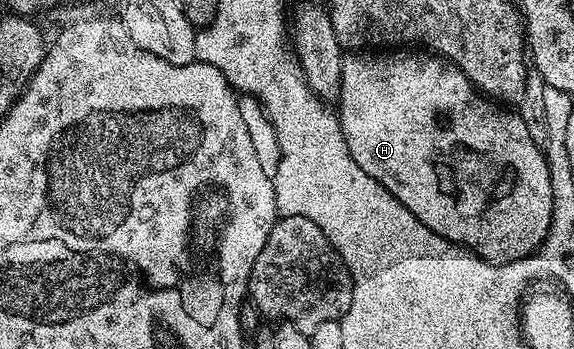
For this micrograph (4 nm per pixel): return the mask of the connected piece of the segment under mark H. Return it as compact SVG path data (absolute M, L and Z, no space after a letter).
M350 51L342 58L336 112L338 126L341 127L344 139L348 143L348 151L352 151L352 159L356 159L356 163L360 163L360 167L368 171L372 179L382 182L383 187L393 197L400 199L400 203L404 203L404 207L408 207L408 211L412 211L416 219L420 219L420 223L424 223L429 229L436 231L436 235L448 239L453 245L461 245L478 257L491 261L493 265L503 265L512 263L516 259L524 259L542 246L550 233L552 223L552 203L554 202L552 184L543 146L535 143L528 127L524 127L524 121L518 117L517 112L510 110L509 113L506 110L509 108L480 95L479 90L475 89L474 84L459 71L458 66L450 64L441 55L431 55L426 51L370 52L374 51Z

